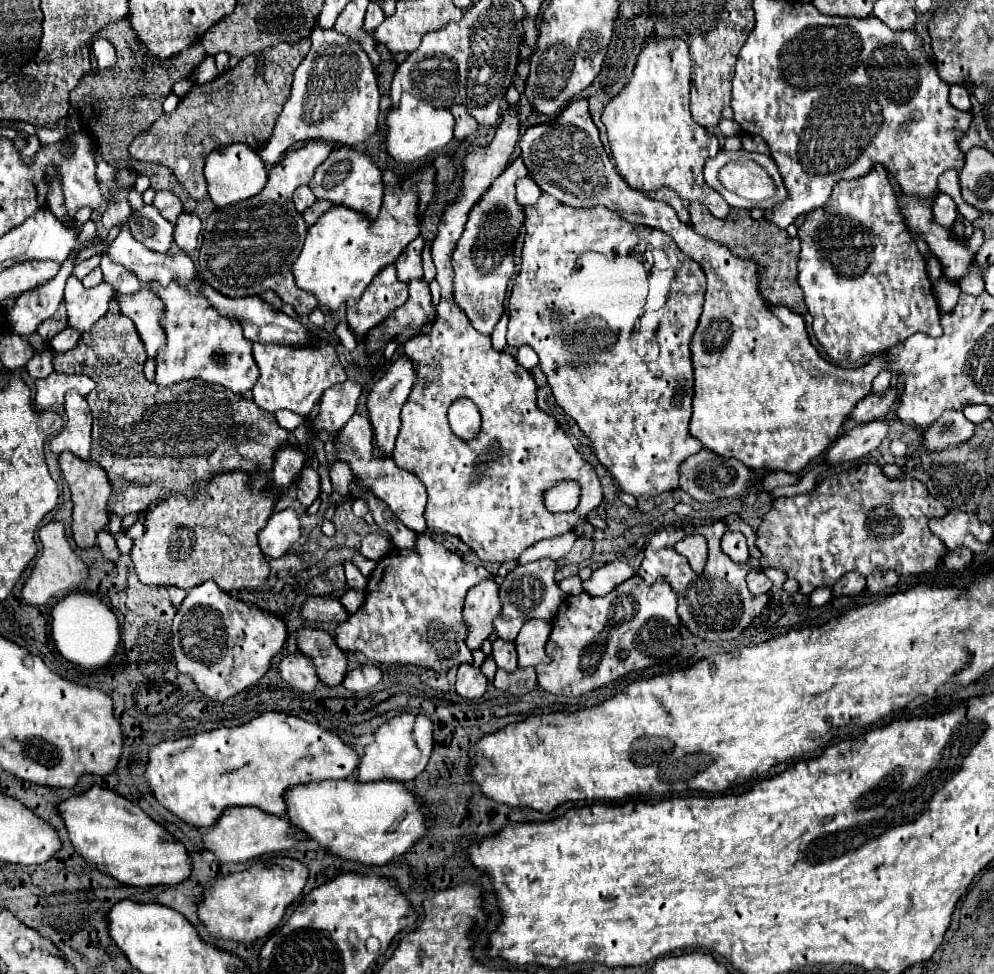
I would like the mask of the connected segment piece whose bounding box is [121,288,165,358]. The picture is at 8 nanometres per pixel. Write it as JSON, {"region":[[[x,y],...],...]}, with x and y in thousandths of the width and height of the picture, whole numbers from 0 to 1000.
{"region":[[[150,296],[138,300],[138,302],[128,302],[122,304],[122,322],[132,326],[138,335],[138,341],[146,353],[146,359],[150,368],[154,368],[166,351],[166,341],[160,333],[164,320],[164,310],[160,310]]]}

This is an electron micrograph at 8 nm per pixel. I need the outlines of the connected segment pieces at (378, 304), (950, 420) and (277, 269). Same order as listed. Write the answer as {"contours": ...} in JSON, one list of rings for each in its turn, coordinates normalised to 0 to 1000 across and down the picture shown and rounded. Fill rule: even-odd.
{"contours":[[[[395,271],[383,277],[363,306],[349,310],[349,333],[357,343],[367,345],[397,316],[409,310],[409,292],[399,285]]],[[[953,421],[947,425],[945,433],[929,441],[929,456],[941,464],[957,456],[973,454],[979,448],[979,444],[981,444],[981,435],[977,435],[969,427],[969,423]]],[[[309,146],[307,150],[287,158],[287,162],[271,175],[271,185],[259,201],[228,214],[220,214],[208,224],[204,251],[200,257],[200,277],[206,277],[204,287],[212,296],[228,306],[261,304],[267,298],[275,298],[287,312],[295,314],[301,324],[311,324],[321,314],[315,302],[299,296],[293,279],[309,240],[309,230],[297,216],[293,201],[297,193],[311,189],[317,172],[333,158],[333,154],[335,150],[329,146]],[[210,277],[228,277],[232,283],[218,285]]]]}

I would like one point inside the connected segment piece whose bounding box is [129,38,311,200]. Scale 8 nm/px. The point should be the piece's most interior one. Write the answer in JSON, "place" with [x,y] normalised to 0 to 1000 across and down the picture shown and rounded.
{"place":[239,109]}

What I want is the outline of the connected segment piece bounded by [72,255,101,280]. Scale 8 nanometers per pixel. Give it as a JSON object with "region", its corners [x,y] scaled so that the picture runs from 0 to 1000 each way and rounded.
{"region":[[[95,262],[92,265],[82,268],[74,273],[73,282],[75,282],[79,287],[82,287],[88,281],[90,281],[94,276],[100,274],[102,268],[101,262]]]}

